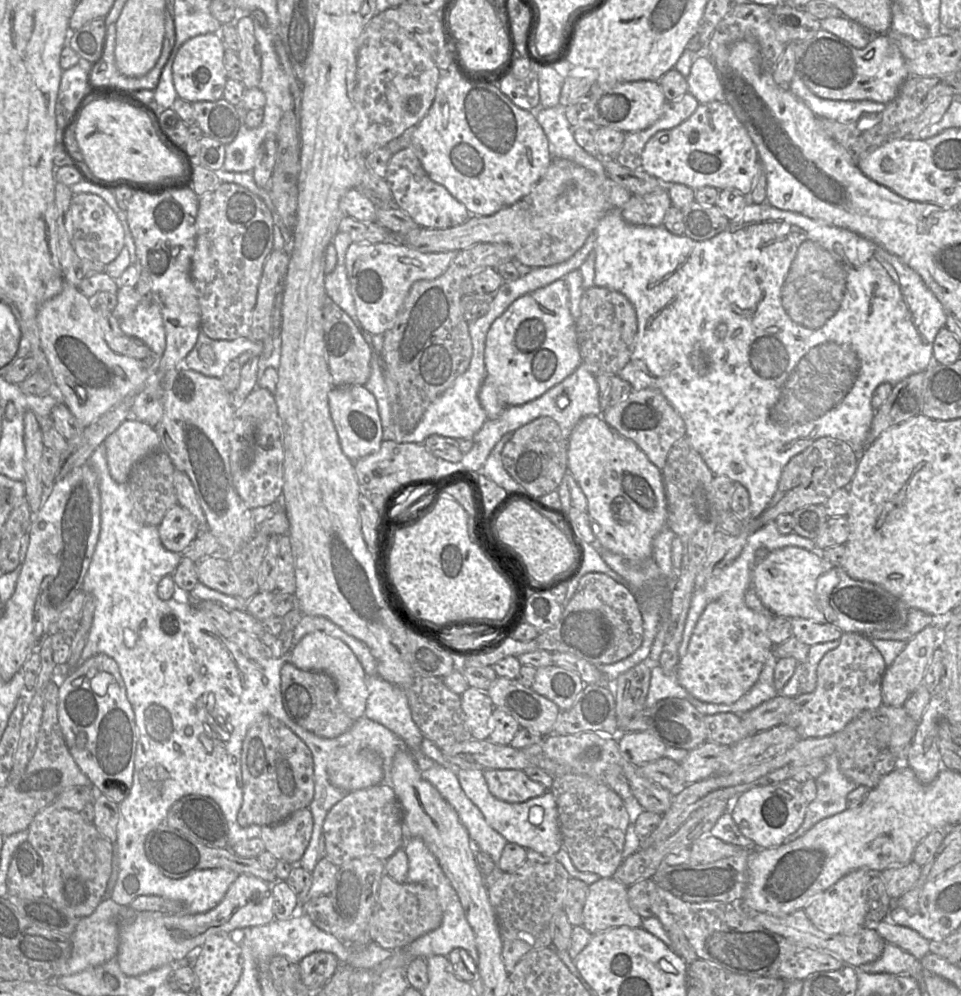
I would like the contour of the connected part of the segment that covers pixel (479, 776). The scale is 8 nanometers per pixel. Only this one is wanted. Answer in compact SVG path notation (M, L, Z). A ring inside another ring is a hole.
M459 769L456 775L462 790L481 811L487 824L507 842L516 843L526 850L534 850L547 857L554 857L562 848L556 802L550 791L526 802L508 803L491 794L482 770Z

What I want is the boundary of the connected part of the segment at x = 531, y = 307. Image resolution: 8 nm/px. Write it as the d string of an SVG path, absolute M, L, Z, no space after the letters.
M565 279L519 297L492 323L486 336L484 362L487 379L506 406L540 397L577 369L582 359Z

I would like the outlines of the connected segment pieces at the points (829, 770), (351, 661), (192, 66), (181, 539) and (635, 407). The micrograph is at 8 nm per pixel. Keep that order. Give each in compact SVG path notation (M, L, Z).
M836 754L828 755L823 760L827 767L825 772L815 779L815 799L807 803L800 827L783 843L797 839L819 821L843 812L848 807L846 797L858 785L841 773Z
M321 631L305 635L294 647L291 663L305 671L322 671L335 681L337 698L346 714L354 721L364 717L368 699L367 675L352 650L340 639Z
M219 33L197 35L180 47L173 63L173 83L179 98L190 103L223 99L228 80L224 64L225 50Z
M177 503L167 511L158 530L167 550L183 553L200 533L200 526L189 511Z
M658 389L631 390L623 400L602 411L603 420L620 435L633 441L660 470L675 442L686 437L683 419Z

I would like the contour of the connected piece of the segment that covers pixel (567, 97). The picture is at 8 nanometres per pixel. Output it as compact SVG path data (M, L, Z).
M575 66L569 70L569 76L565 77L560 93L559 104L563 107L577 102L589 95L596 85L596 70L583 66Z

